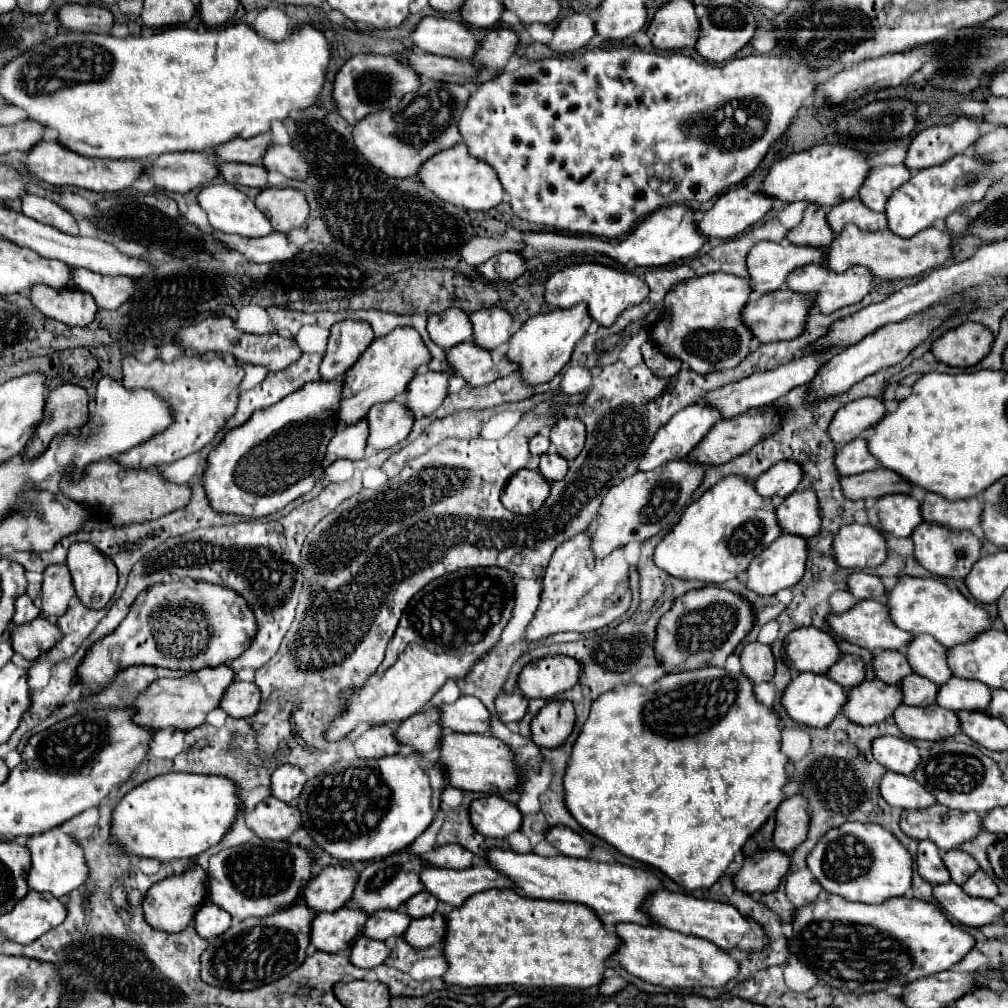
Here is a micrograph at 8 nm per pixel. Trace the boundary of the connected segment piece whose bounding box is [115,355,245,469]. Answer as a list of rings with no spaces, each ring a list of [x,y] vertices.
[[[133,355],[125,357],[123,385],[127,389],[151,389],[161,399],[165,399],[171,405],[173,423],[165,431],[153,435],[149,441],[133,447],[127,453],[121,453],[115,461],[131,469],[149,469],[169,465],[177,459],[201,451],[207,443],[213,441],[223,423],[235,413],[239,401],[237,385],[241,383],[243,375],[245,371],[241,365],[229,367],[223,363],[221,357],[203,361],[197,355],[183,355],[171,363],[163,363],[161,359],[155,359],[151,363],[139,363]]]

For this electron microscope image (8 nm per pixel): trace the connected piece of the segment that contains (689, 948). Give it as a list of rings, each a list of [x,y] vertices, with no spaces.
[[[621,923],[617,927],[617,935],[621,937],[621,947],[613,955],[615,961],[627,973],[663,987],[677,987],[677,989],[697,989],[697,987],[723,987],[727,981],[735,979],[739,973],[739,963],[713,945],[707,939],[683,935],[679,931],[671,931],[667,927],[643,927],[635,923]]]

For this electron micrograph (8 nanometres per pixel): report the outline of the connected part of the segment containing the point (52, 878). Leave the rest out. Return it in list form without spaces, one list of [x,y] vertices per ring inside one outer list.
[[[51,829],[45,833],[47,835],[37,835],[27,841],[27,847],[31,851],[31,871],[29,871],[27,881],[29,881],[29,889],[39,891],[39,893],[49,891],[57,899],[61,899],[69,895],[71,891],[75,891],[87,879],[89,867],[85,861],[83,847],[79,845],[79,841],[73,835],[67,835],[59,829]]]

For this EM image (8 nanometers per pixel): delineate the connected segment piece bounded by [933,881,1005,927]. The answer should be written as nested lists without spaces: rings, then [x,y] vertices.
[[[949,881],[943,885],[933,887],[933,895],[937,903],[947,911],[949,917],[955,921],[969,925],[969,927],[983,927],[993,923],[995,919],[1003,917],[1005,909],[995,905],[991,899],[969,897],[957,883]]]

